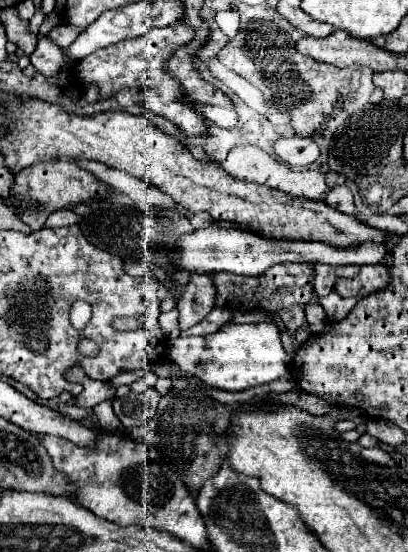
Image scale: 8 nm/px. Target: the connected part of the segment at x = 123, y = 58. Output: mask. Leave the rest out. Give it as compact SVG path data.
M175 24L171 28L151 28L147 36L123 40L123 44L111 44L85 56L77 62L75 76L83 86L95 84L99 88L99 100L113 98L123 90L141 90L145 94L145 106L153 114L171 120L187 138L207 138L211 134L205 116L197 112L181 82L171 76L165 66L177 50L181 50L195 38L195 34L197 30L187 24Z

